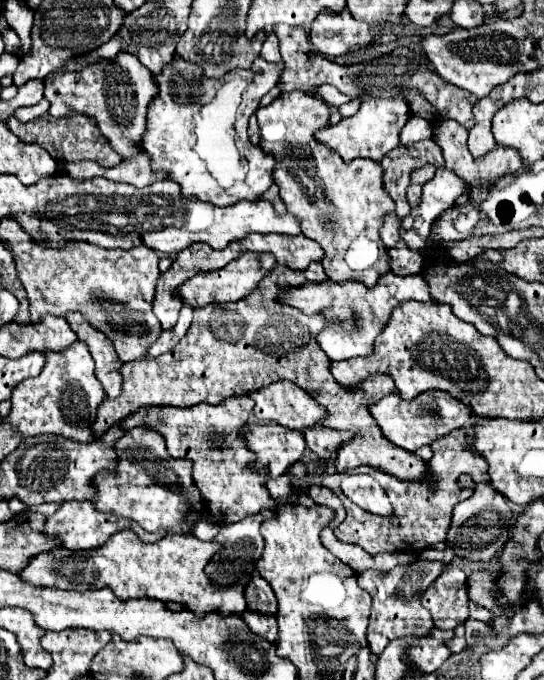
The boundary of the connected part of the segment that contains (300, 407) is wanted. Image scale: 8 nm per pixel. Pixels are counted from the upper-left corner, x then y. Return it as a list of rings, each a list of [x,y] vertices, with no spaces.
[[[277,380],[253,390],[249,392],[249,398],[255,400],[253,414],[259,420],[275,422],[295,430],[317,424],[325,416],[325,410],[289,380]]]

